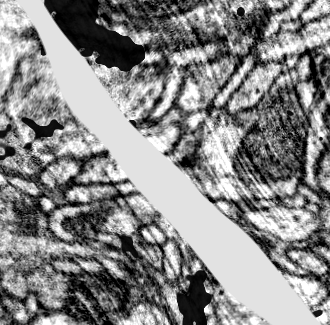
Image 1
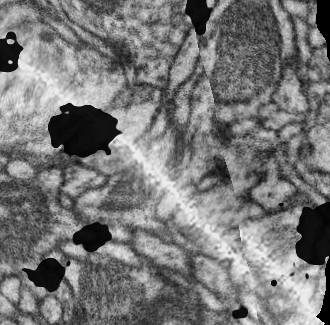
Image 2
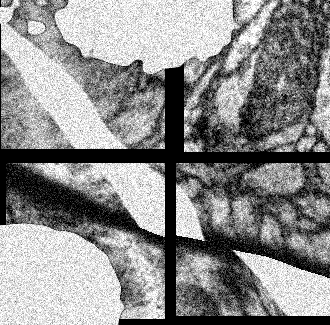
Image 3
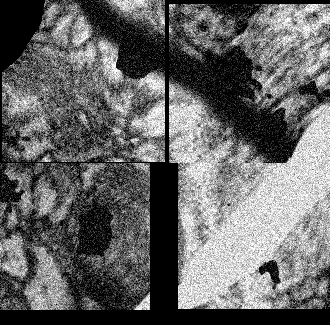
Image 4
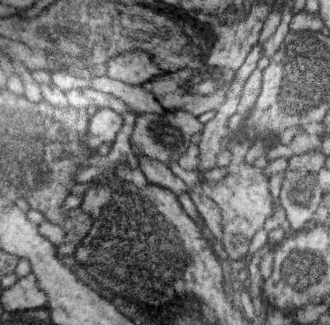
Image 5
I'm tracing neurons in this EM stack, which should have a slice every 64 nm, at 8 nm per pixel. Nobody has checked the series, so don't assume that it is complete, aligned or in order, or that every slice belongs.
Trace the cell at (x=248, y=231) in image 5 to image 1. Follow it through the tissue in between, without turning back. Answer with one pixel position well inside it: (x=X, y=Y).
(x=292, y=225)

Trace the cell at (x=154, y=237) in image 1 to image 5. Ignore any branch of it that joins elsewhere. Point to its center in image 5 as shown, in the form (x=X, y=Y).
(x=188, y=162)

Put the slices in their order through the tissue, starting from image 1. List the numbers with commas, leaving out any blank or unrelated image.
1, 3, 2, 4, 5

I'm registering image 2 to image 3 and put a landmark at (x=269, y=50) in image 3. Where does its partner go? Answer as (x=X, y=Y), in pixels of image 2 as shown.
(x=229, y=38)

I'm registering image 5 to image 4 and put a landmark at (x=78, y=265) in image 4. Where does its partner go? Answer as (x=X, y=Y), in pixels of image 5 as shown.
(x=103, y=274)

